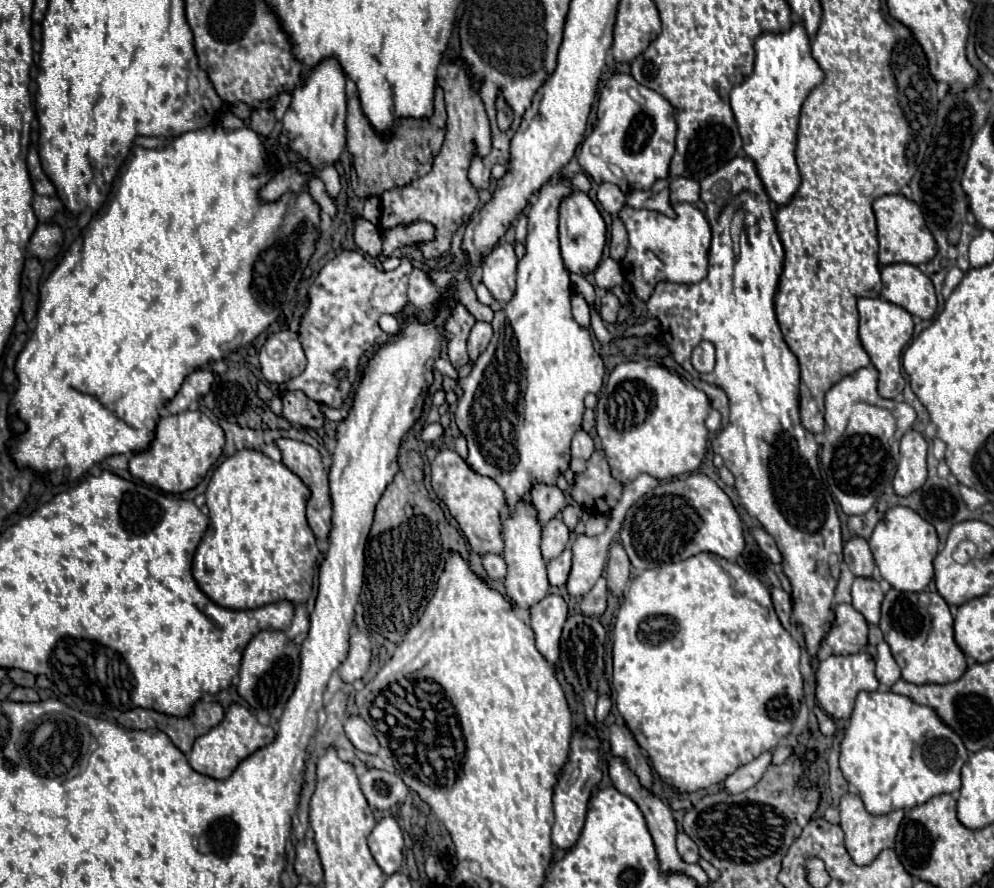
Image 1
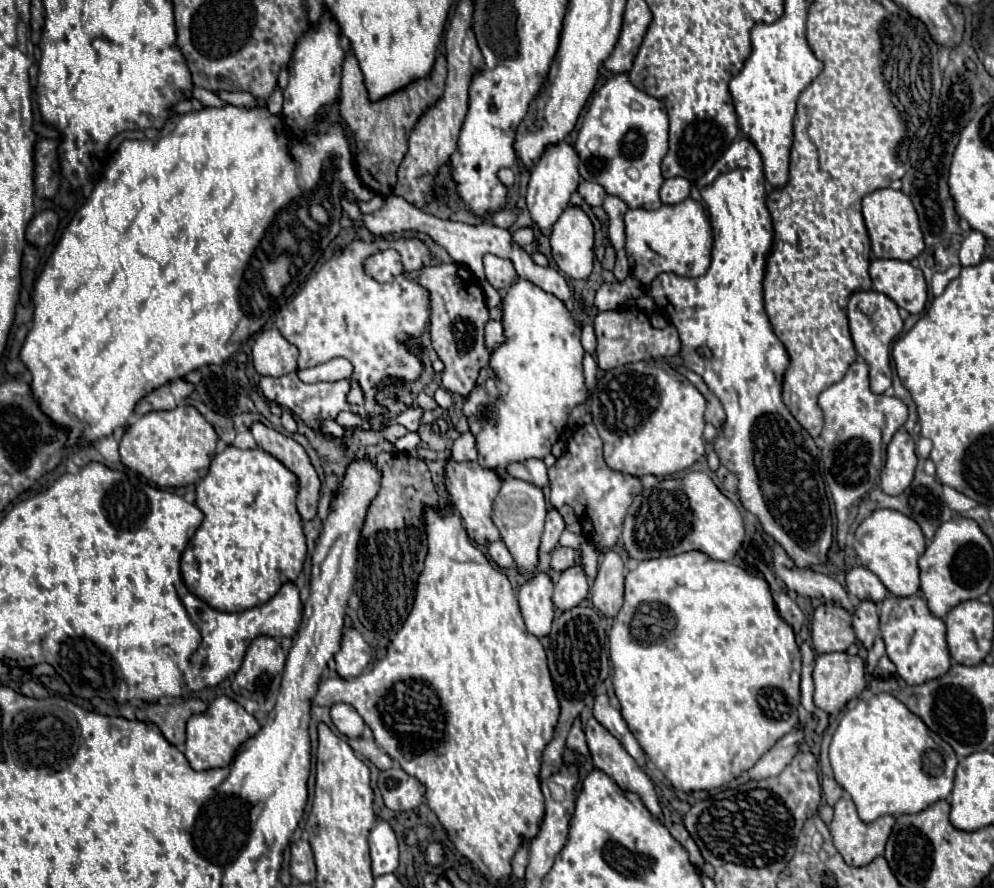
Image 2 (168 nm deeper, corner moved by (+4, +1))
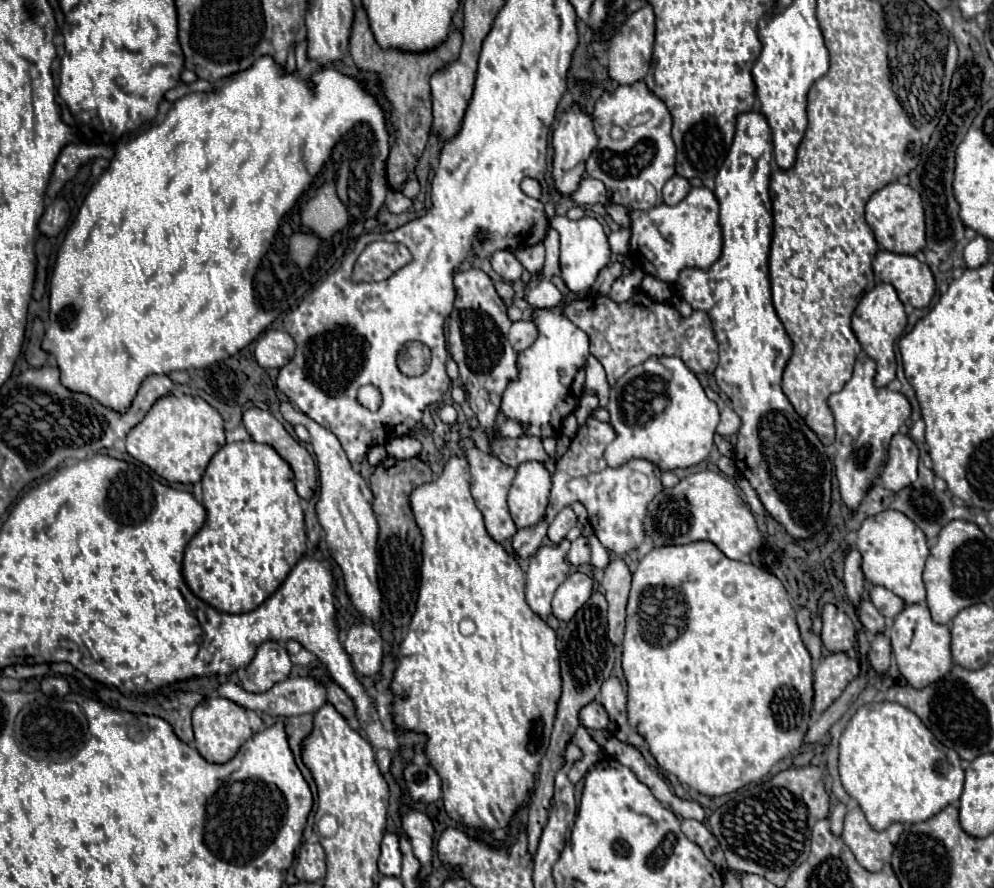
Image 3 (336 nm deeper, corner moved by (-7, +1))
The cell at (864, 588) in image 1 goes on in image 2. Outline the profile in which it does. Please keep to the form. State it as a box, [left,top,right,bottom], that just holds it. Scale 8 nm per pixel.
[853,601,879,649]

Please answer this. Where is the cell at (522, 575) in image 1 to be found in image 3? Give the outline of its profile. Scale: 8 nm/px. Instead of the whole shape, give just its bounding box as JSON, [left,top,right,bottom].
[508,461,550,529]

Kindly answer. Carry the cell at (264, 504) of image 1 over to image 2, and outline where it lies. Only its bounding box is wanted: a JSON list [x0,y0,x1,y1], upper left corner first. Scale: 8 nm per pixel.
[181,445,307,611]

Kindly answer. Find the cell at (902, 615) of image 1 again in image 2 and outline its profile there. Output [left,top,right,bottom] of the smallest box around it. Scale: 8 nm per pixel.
[881,595,951,685]

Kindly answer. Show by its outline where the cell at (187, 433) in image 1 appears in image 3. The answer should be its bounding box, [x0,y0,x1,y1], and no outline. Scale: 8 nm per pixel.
[126,395,222,483]

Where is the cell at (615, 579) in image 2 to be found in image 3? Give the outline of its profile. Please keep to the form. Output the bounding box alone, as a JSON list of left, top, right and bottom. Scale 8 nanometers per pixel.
[602,559,632,645]

